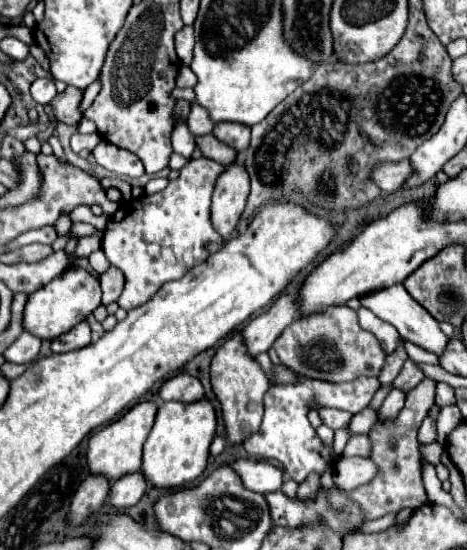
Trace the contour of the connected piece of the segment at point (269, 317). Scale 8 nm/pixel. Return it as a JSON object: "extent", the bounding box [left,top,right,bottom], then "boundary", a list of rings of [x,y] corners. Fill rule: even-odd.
{"extent":[242,292,296,356],"boundary":[[[290,292],[280,296],[266,312],[250,320],[250,324],[242,330],[242,338],[250,356],[258,356],[260,352],[270,350],[284,328],[296,320],[296,306],[296,292]]]}

